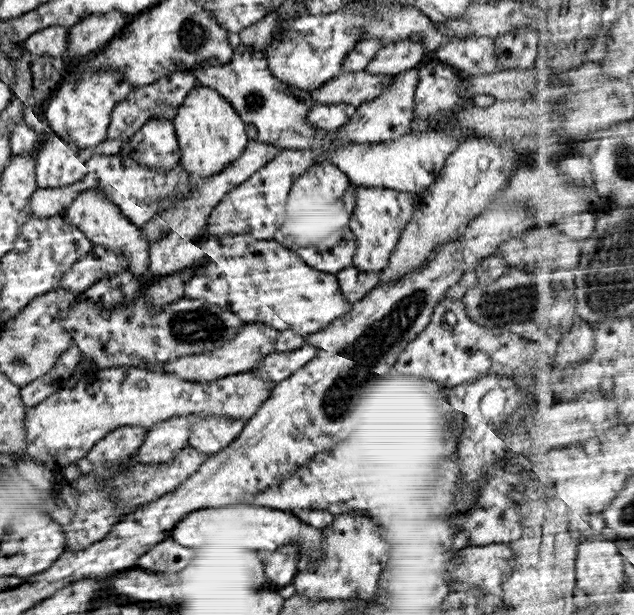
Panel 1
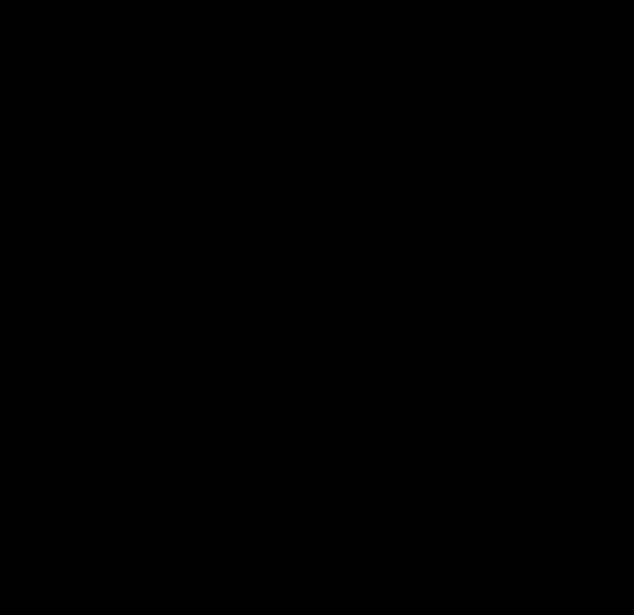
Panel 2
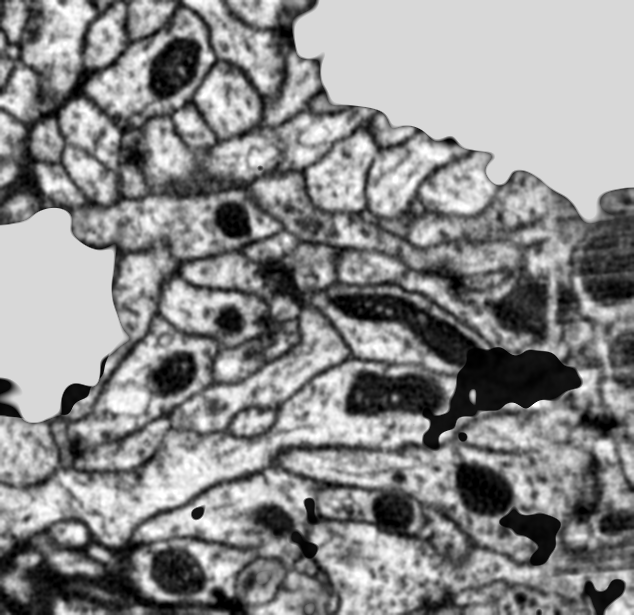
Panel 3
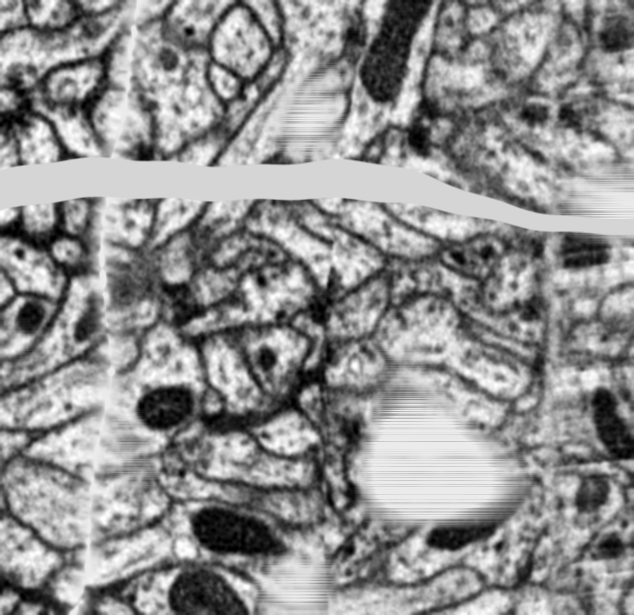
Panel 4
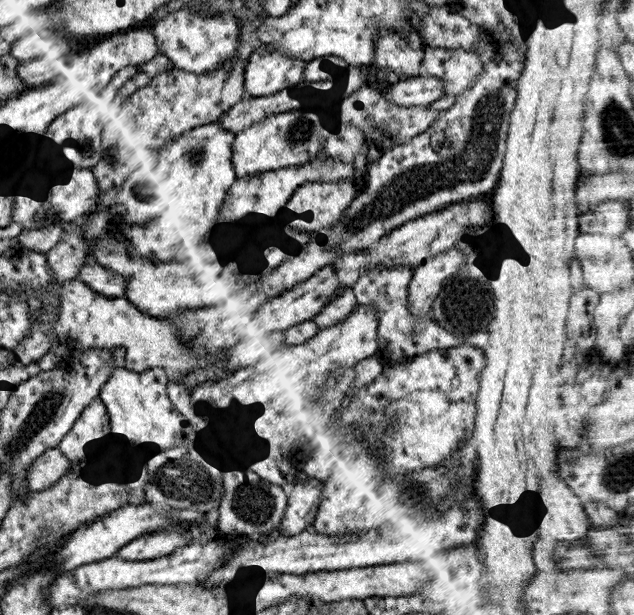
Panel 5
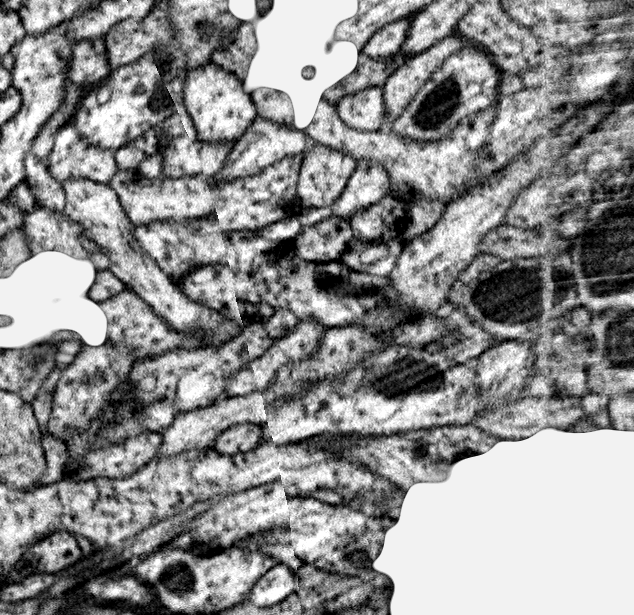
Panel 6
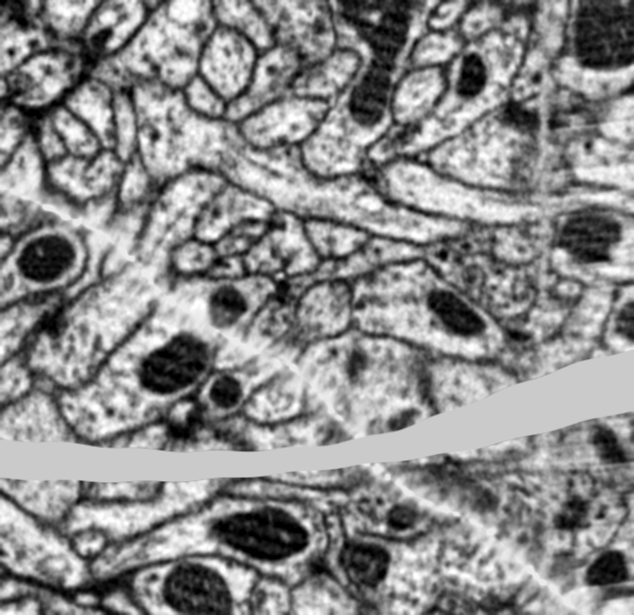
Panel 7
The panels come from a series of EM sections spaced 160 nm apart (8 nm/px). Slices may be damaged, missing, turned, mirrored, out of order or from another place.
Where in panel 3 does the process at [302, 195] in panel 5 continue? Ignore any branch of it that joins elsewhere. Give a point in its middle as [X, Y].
[336, 184]

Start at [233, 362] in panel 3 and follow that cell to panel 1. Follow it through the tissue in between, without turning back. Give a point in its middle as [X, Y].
[276, 367]

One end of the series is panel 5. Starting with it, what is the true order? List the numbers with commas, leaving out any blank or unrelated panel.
5, 1, 6, 3, 7, 4

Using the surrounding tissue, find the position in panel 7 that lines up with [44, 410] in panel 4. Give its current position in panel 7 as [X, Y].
[48, 356]

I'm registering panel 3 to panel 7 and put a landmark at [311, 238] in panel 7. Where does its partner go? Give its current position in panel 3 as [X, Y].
[319, 261]

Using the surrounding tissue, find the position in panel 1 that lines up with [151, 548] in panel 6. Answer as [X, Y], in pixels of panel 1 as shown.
[154, 539]

